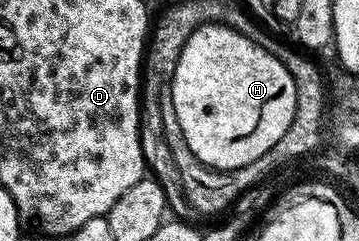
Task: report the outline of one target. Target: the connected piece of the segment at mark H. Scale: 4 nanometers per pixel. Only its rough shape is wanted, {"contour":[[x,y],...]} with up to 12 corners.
{"contour":[[228,25],[190,32],[173,72],[183,137],[213,171],[287,135],[297,88]]}

